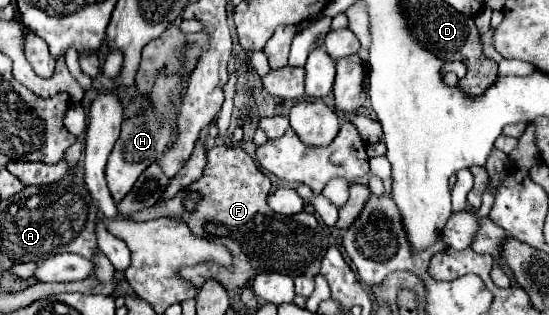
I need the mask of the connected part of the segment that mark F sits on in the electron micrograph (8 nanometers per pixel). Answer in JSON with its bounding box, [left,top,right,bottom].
[129,145,329,289]

